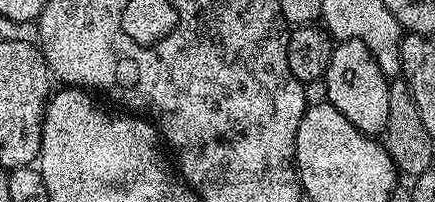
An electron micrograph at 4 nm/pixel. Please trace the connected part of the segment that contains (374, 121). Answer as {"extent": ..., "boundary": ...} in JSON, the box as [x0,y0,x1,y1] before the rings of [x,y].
{"extent":[325,35,389,135],"boundary":[[[351,35],[348,41],[334,46],[329,59],[329,67],[325,78],[327,85],[326,104],[337,107],[357,131],[368,135],[379,135],[389,123],[389,80],[384,66],[371,54],[372,46],[361,40],[358,35]]]}

